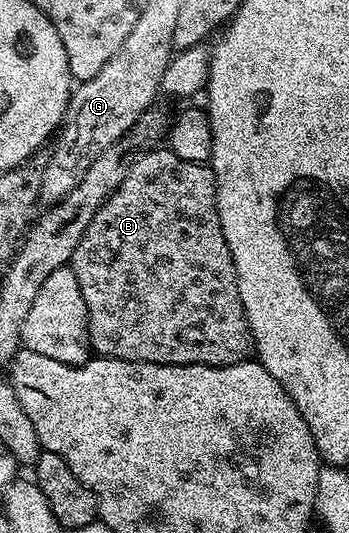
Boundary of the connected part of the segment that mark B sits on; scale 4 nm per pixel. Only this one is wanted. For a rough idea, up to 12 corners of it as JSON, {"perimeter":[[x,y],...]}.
{"perimeter":[[140,154],[69,265],[98,357],[248,361],[210,165]]}

